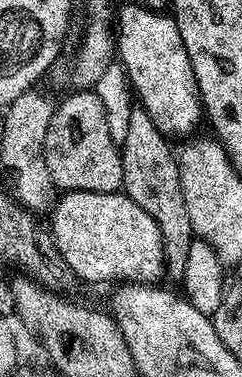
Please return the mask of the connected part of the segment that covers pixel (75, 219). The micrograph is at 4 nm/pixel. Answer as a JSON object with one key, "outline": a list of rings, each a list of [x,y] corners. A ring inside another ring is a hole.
{"outline":[[[64,191],[50,209],[50,216],[53,242],[67,268],[80,281],[115,280],[154,285],[164,279],[163,244],[157,224],[126,192]]]}

